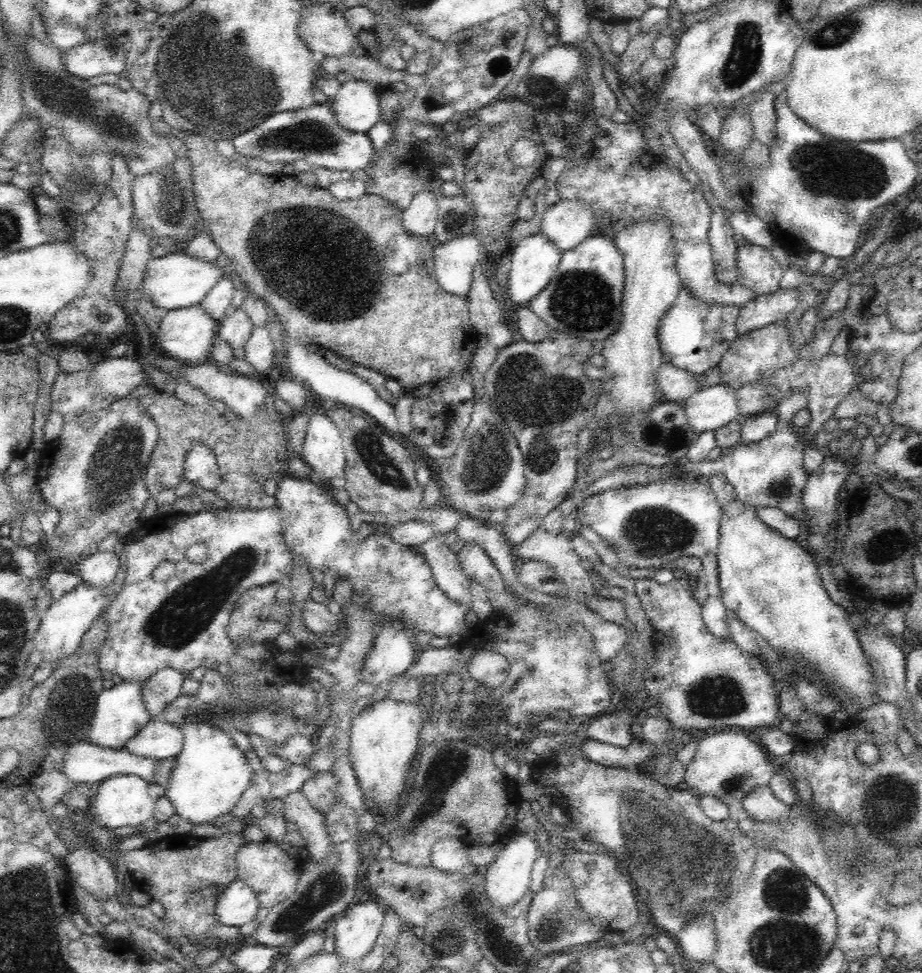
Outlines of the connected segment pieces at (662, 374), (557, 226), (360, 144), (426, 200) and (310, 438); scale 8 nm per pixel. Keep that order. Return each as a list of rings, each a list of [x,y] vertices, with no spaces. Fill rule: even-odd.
[[[663,362],[658,366],[654,383],[661,399],[680,405],[683,405],[700,388],[691,372],[678,368],[670,362]]]
[[[559,200],[545,210],[539,232],[556,245],[558,251],[566,252],[588,238],[598,224],[590,205]]]
[[[314,104],[309,108],[284,111],[266,118],[260,126],[232,139],[235,152],[249,158],[258,158],[268,162],[305,160],[311,169],[323,167],[329,170],[350,173],[363,170],[370,165],[375,148],[367,133],[347,131],[334,119],[332,107],[326,104]]]
[[[419,192],[402,211],[402,224],[412,236],[430,236],[438,220],[438,201],[434,194]]]
[[[311,416],[300,456],[317,480],[329,482],[345,473],[346,457],[341,432],[329,416]]]

